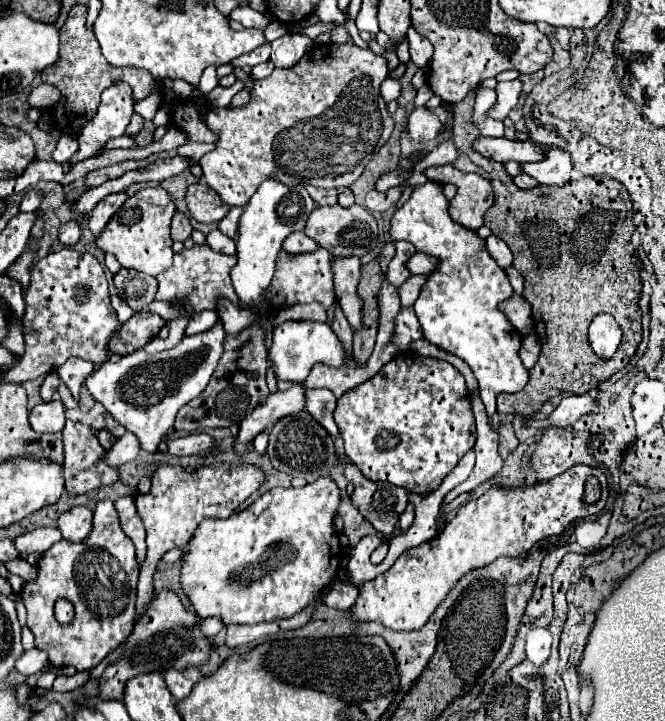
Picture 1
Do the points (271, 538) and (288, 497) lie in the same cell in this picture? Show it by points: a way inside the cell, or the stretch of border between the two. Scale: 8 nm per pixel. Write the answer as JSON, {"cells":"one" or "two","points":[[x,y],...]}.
{"cells":"one","points":[[279,518]]}

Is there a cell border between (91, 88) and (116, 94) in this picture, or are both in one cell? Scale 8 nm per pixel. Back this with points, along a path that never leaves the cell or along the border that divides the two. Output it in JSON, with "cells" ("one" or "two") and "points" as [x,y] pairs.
{"cells":"two","points":[[82,127],[88,120],[91,120],[91,117],[96,115],[101,102],[102,92],[112,84],[126,81],[132,87],[135,103]]}

